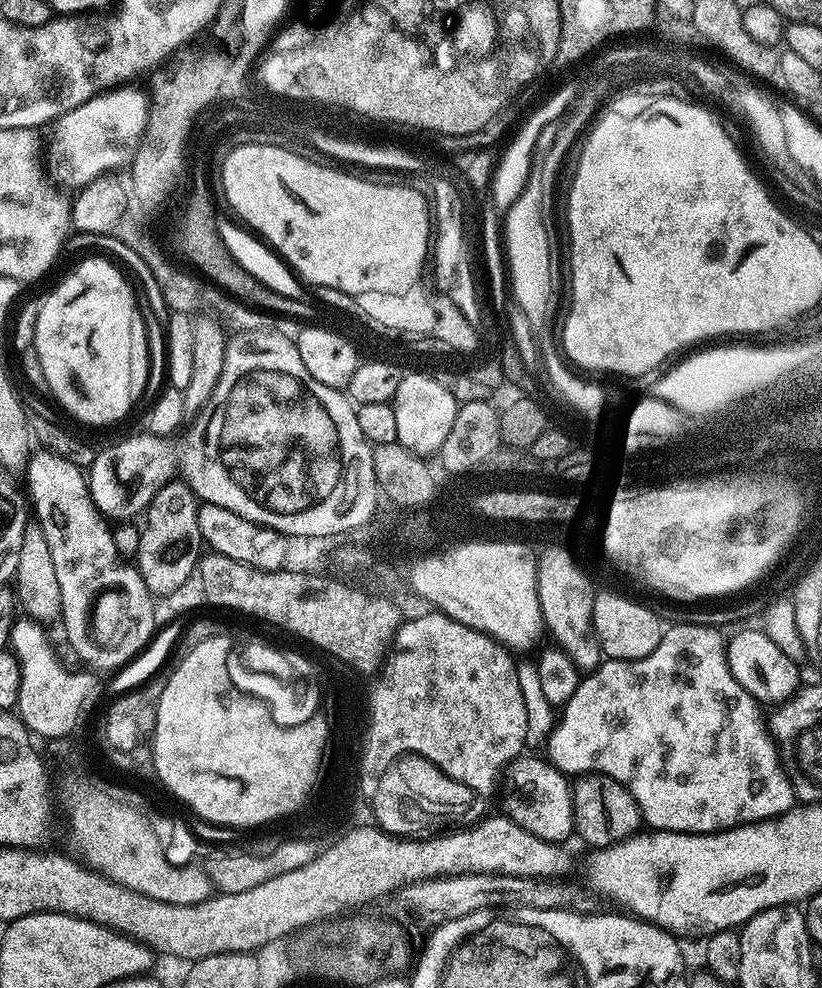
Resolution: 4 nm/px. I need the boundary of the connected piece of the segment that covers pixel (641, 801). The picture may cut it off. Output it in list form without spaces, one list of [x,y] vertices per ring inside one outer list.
[[[676,622],[671,626],[664,628],[664,633],[658,642],[658,646],[654,646],[654,650],[650,650],[650,654],[646,654],[646,658],[638,658],[637,660],[610,660],[604,658],[601,659],[597,668],[591,669],[591,671],[581,679],[577,690],[574,691],[573,697],[563,706],[562,715],[557,719],[553,727],[552,734],[546,741],[546,749],[548,748],[548,753],[546,753],[547,759],[550,761],[552,767],[565,774],[600,772],[603,776],[614,778],[614,782],[618,782],[622,787],[624,787],[624,789],[626,789],[626,791],[632,793],[632,797],[634,797],[638,802],[643,823],[647,825],[649,829],[659,830],[661,832],[725,832],[727,828],[737,828],[739,824],[756,824],[760,820],[772,820],[776,816],[781,816],[783,812],[789,812],[797,803],[796,794],[792,790],[792,783],[788,780],[788,773],[784,771],[784,765],[780,759],[780,753],[777,749],[776,741],[770,731],[769,725],[766,723],[765,717],[764,720],[760,717],[760,711],[762,711],[761,705],[734,678],[734,674],[730,670],[730,666],[728,665],[726,636],[723,636],[723,634],[720,633],[723,631],[721,631],[719,627],[711,624],[698,624],[695,622],[689,622],[689,624],[680,623],[681,622]]]

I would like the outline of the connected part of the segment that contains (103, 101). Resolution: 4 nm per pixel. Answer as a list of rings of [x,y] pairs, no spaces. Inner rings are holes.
[[[121,86],[110,92],[90,98],[77,108],[60,116],[56,127],[56,140],[48,161],[53,179],[71,190],[79,190],[94,178],[113,173],[131,161],[140,144],[148,117],[149,97],[136,86]]]

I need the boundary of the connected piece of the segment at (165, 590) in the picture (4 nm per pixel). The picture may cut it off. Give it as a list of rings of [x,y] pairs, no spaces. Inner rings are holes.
[[[175,480],[160,488],[145,509],[138,554],[134,557],[134,562],[153,597],[168,596],[178,590],[188,578],[193,577],[200,560],[200,548],[202,549],[196,518],[198,507],[197,497],[191,488],[184,481]]]

